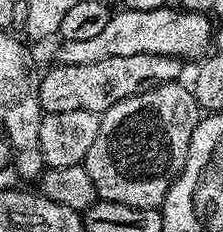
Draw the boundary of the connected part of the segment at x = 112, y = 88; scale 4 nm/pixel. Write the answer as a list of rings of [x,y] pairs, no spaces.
[[[123,54],[97,60],[94,64],[58,63],[45,77],[40,77],[37,97],[42,113],[87,110],[103,114],[111,106],[166,82],[178,79],[182,61],[176,56],[161,54]]]

